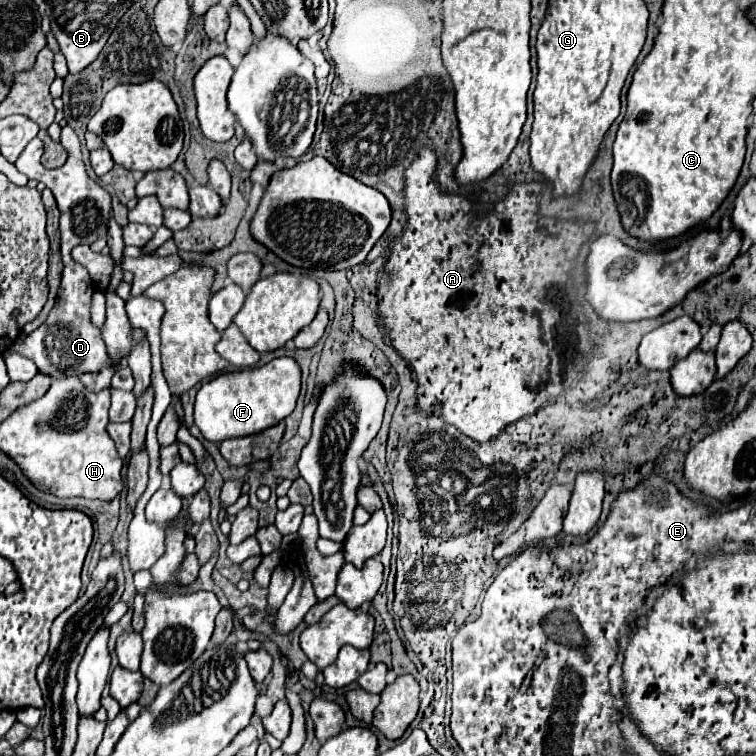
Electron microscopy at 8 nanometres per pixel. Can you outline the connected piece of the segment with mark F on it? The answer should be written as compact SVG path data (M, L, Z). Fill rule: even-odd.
M279 357L263 367L223 373L203 383L195 399L195 425L207 441L227 441L265 431L285 419L301 389L301 369L291 357Z

